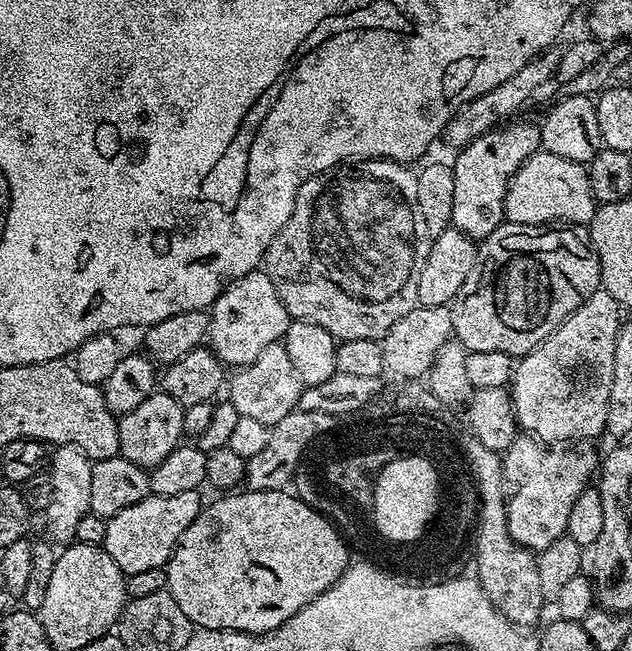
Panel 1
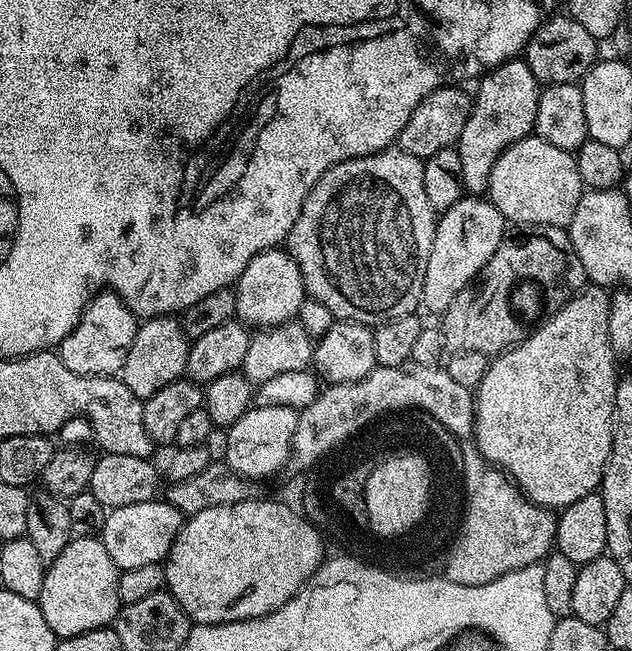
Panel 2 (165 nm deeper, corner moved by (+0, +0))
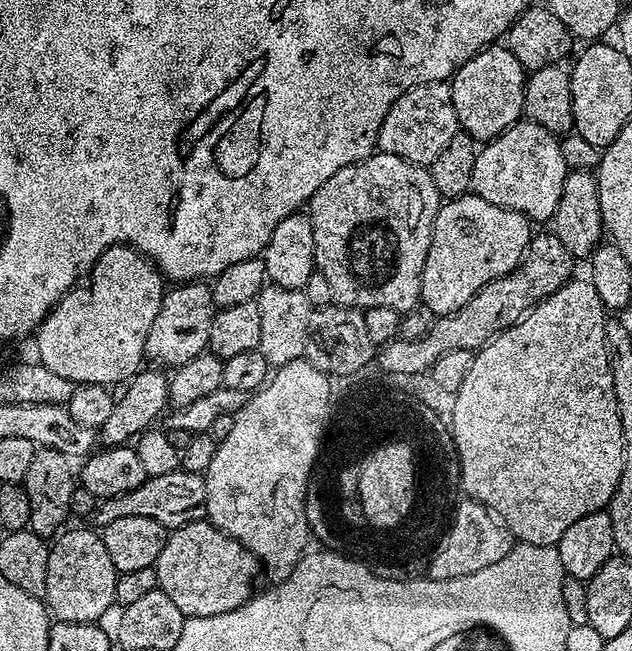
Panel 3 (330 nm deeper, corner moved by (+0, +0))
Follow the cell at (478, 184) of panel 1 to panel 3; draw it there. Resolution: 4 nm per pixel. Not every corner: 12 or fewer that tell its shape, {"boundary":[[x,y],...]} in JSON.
{"boundary":[[503,43],[452,77],[454,114],[478,142],[524,116],[526,70]]}

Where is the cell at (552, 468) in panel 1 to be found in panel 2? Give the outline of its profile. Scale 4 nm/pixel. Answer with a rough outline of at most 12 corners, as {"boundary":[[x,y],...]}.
{"boundary":[[500,470],[472,484],[443,575],[541,563],[557,517]]}

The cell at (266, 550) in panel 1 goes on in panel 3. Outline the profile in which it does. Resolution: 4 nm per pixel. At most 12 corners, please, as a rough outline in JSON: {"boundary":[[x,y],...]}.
{"boundary":[[202,519],[154,567],[187,618],[252,599],[258,561]]}

